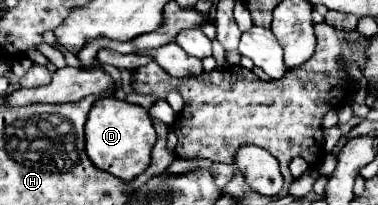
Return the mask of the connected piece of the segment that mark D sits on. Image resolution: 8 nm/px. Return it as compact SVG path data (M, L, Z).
M107 96L99 98L93 104L85 124L85 140L87 140L85 150L89 160L93 160L93 166L127 182L149 168L151 150L155 146L157 136L145 108L119 100L115 96Z

